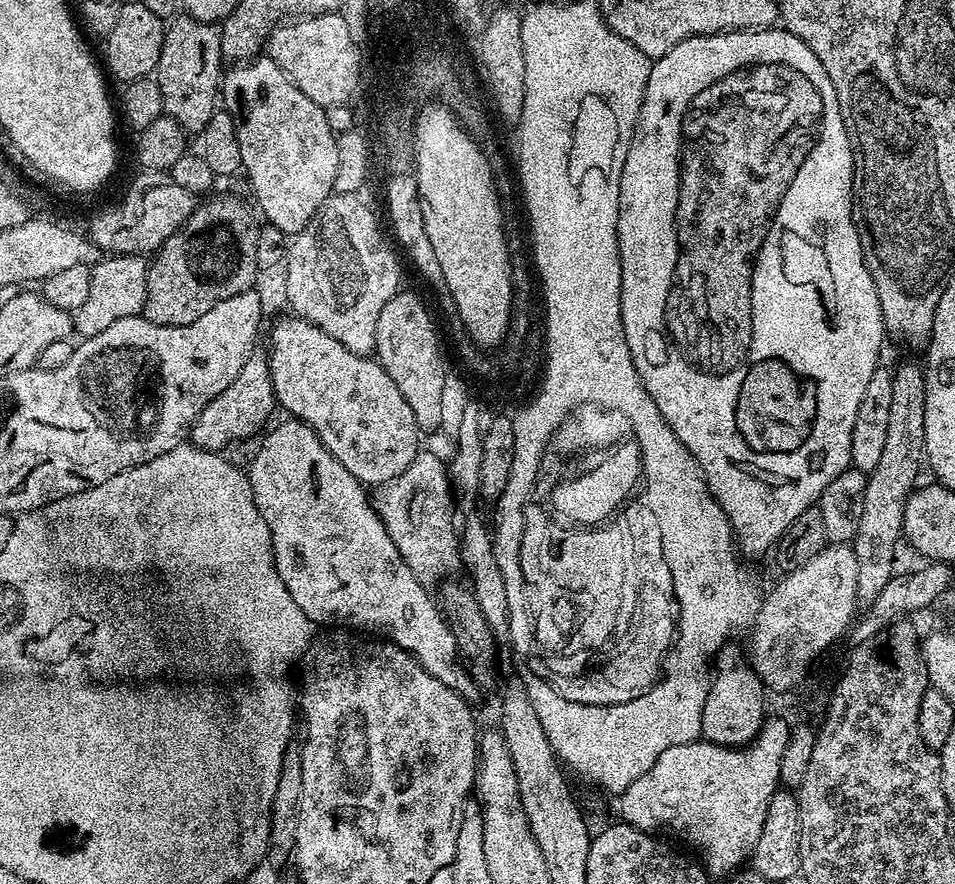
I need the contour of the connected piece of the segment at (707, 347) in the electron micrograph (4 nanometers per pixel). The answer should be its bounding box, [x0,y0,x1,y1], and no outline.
[618,27,886,557]

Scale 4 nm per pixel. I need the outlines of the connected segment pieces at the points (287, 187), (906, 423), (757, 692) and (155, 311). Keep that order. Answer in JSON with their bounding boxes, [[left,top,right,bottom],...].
[[222,58,338,238],[850,364,926,606],[700,642,766,748],[142,200,262,326]]

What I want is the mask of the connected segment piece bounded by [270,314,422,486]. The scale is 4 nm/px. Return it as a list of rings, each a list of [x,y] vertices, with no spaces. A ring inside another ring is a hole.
[[[288,314],[285,320],[280,320],[272,328],[272,356],[270,355],[270,363],[272,365],[273,384],[276,390],[276,403],[282,409],[285,408],[287,415],[297,418],[309,424],[311,428],[318,434],[320,441],[326,446],[326,450],[330,454],[334,454],[334,458],[338,458],[338,462],[342,462],[342,466],[346,466],[346,470],[350,470],[350,474],[354,474],[354,478],[358,478],[361,484],[365,486],[379,486],[388,483],[389,480],[398,478],[398,474],[402,474],[406,470],[406,466],[410,466],[410,462],[414,462],[416,453],[421,451],[422,433],[418,425],[414,422],[414,413],[410,410],[409,403],[406,398],[402,398],[401,391],[394,384],[394,378],[390,378],[390,374],[386,374],[386,370],[380,365],[379,360],[371,355],[359,356],[354,354],[354,350],[346,350],[346,346],[342,346],[342,342],[338,342],[338,338],[330,338],[330,334],[326,334],[326,330],[318,330],[318,326],[314,326],[308,320],[305,320],[295,314]]]

